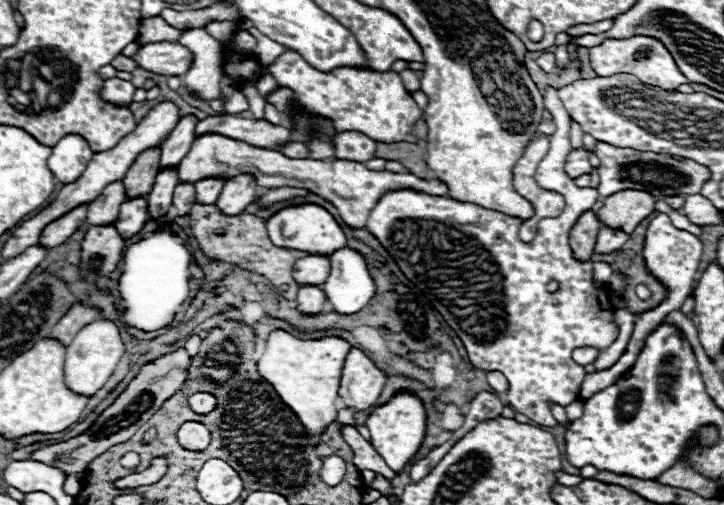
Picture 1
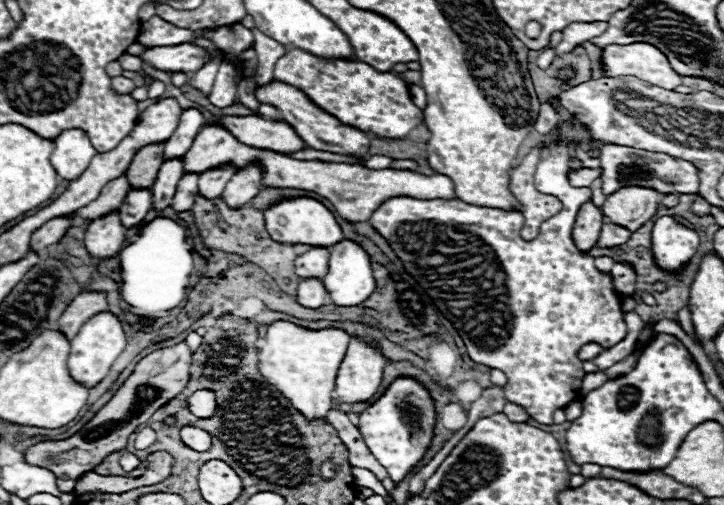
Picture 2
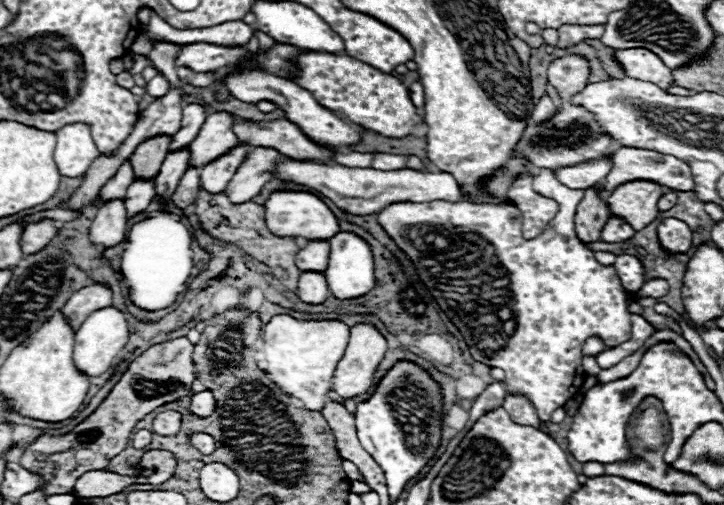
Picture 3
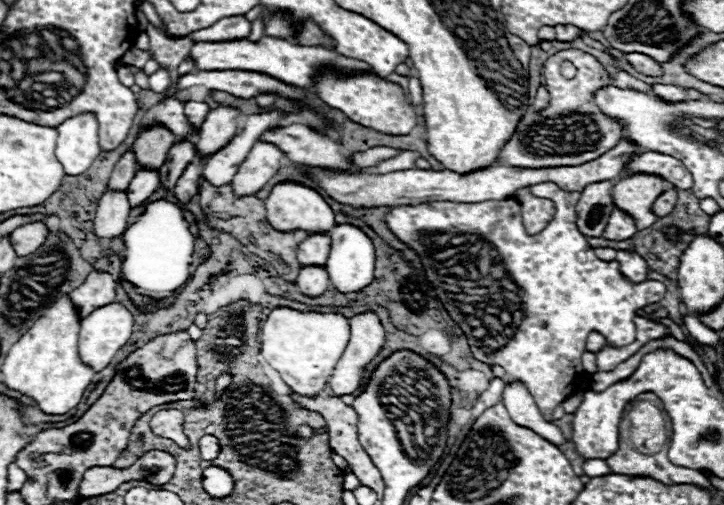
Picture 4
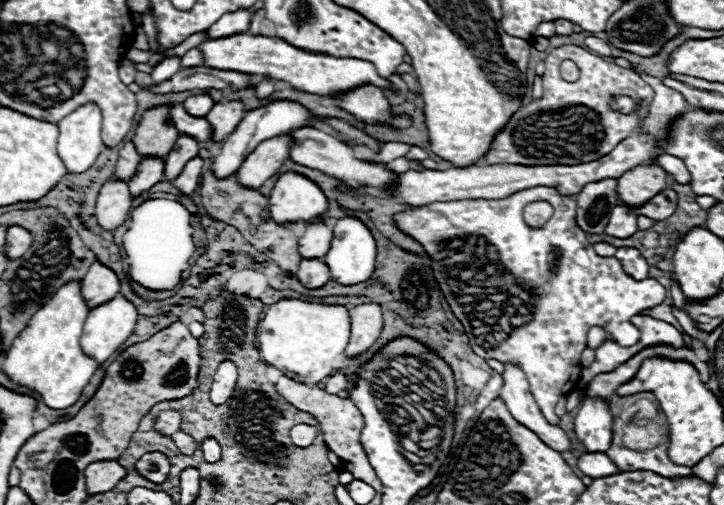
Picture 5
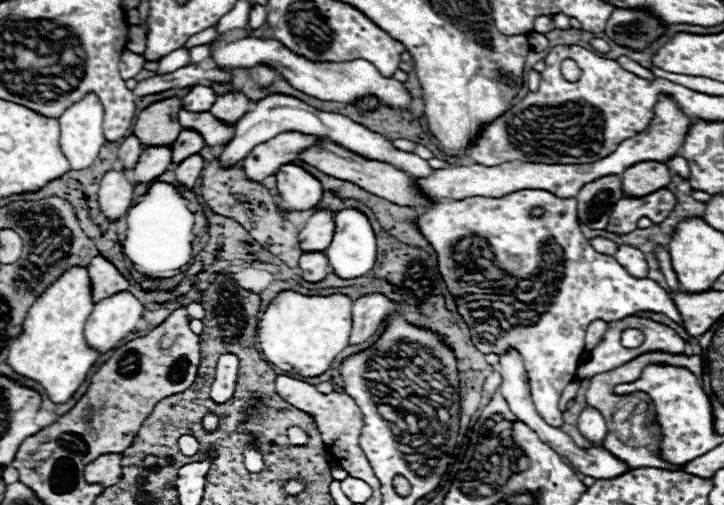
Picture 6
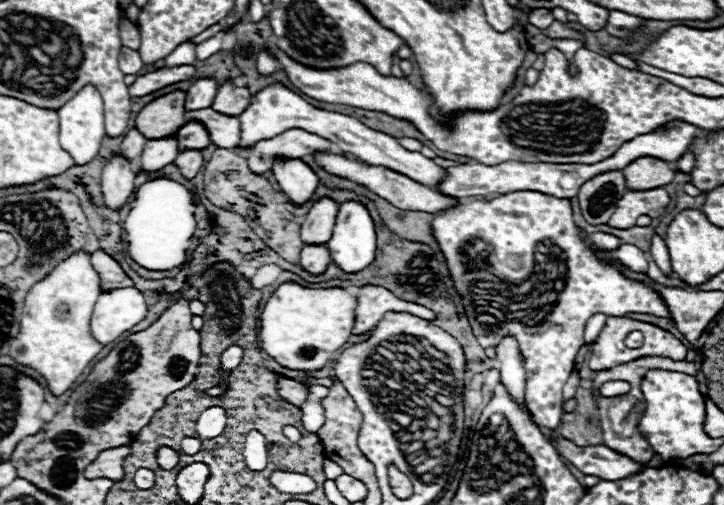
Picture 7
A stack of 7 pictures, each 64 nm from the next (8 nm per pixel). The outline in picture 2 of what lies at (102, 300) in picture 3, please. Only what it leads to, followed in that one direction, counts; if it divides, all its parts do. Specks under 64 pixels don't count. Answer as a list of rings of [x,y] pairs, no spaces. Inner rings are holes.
[[[80,292],[60,316],[58,328],[72,340],[88,318],[92,318],[98,312],[104,312],[106,308],[108,308],[106,292]]]

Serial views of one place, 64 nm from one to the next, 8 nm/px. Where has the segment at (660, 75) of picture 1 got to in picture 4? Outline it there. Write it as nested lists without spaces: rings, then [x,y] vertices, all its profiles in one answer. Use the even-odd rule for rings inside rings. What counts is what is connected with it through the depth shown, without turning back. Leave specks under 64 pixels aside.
[[[632,52],[632,54],[626,54],[626,60],[628,60],[638,72],[642,72],[642,74],[648,74],[648,76],[660,76],[660,74],[662,74],[660,66],[658,66],[650,56]]]

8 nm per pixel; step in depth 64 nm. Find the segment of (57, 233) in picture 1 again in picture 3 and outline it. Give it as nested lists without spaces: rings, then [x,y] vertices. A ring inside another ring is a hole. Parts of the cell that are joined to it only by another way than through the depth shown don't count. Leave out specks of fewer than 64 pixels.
[[[44,220],[44,222],[36,222],[36,224],[28,224],[22,232],[22,252],[24,254],[34,254],[38,250],[42,250],[52,238],[54,238],[56,230],[52,228],[50,220]]]

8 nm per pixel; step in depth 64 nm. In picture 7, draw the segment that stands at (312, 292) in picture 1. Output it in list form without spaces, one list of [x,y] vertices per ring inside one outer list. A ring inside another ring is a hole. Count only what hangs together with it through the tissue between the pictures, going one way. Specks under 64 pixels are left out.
[[[304,246],[300,254],[300,266],[312,274],[322,274],[330,264],[328,246]]]

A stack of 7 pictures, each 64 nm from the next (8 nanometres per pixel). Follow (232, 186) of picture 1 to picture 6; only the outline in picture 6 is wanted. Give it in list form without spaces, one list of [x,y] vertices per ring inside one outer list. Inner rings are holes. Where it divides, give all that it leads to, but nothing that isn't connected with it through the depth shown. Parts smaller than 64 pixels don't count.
[[[282,132],[268,142],[262,142],[250,150],[244,158],[244,172],[250,180],[262,182],[266,176],[274,174],[282,164],[294,162],[300,152],[308,146],[314,146],[318,136],[302,134],[302,132]]]

